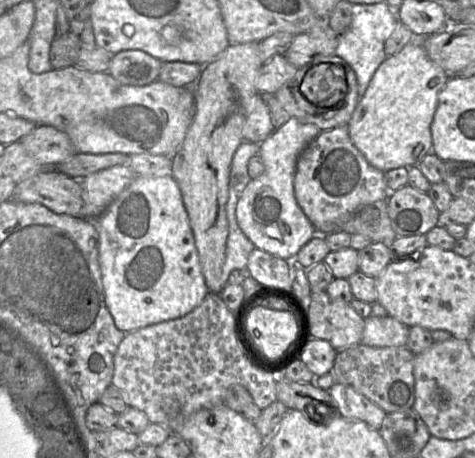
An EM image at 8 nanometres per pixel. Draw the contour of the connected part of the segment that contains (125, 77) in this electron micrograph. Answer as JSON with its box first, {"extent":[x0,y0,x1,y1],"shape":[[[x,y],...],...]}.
{"extent":[108,50,162,86],"shape":[[[125,50],[111,57],[108,73],[119,83],[146,86],[158,80],[162,62],[141,50]]]}

